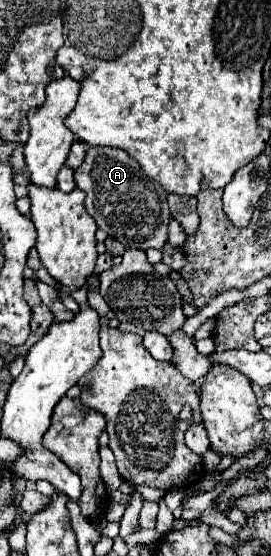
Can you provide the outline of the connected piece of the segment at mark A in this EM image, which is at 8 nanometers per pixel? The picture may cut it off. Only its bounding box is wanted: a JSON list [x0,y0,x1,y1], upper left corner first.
[76,147,170,249]

